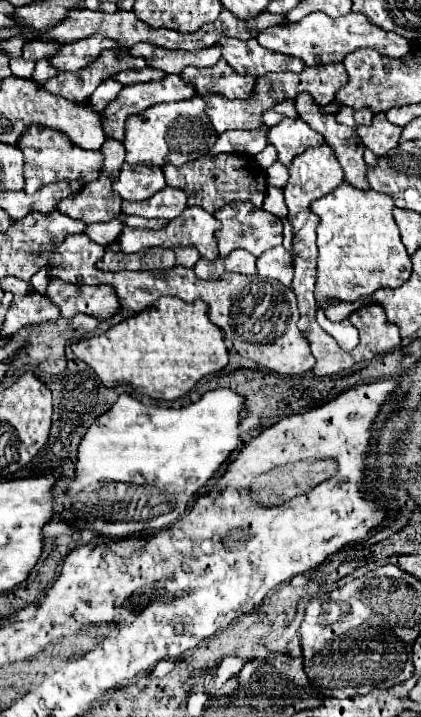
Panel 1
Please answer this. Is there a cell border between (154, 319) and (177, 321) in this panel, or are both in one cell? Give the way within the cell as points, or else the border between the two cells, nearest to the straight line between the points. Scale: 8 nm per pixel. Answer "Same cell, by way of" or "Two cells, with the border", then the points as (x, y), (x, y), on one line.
Same cell, by way of (170, 324)

